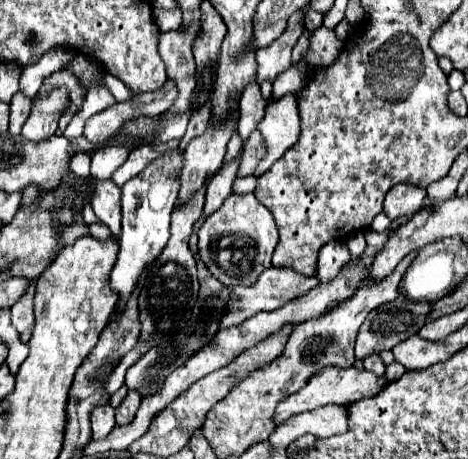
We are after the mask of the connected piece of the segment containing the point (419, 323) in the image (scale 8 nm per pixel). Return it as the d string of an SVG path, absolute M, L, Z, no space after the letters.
M397 297L395 301L379 307L379 309L373 309L365 323L361 325L359 333L357 333L357 341L355 341L355 359L365 359L367 355L371 353L379 353L383 349L391 349L395 347L399 341L415 335L423 325L425 325L425 315L429 313L431 305L429 303L413 303L405 297Z

